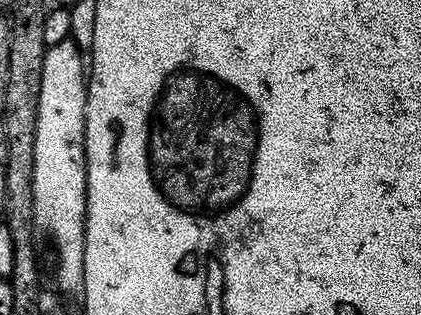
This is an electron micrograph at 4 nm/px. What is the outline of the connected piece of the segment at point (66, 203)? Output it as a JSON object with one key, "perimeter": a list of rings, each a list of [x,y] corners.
{"perimeter":[[[67,38],[61,41],[58,45],[48,47],[45,53],[45,64],[42,65],[42,81],[41,95],[38,97],[37,109],[37,133],[34,141],[34,167],[33,167],[33,209],[35,211],[35,222],[45,227],[48,230],[48,235],[52,238],[52,247],[56,250],[56,271],[60,274],[65,285],[72,289],[79,288],[84,281],[84,222],[86,221],[86,157],[84,156],[84,110],[86,109],[86,93],[88,85],[86,82],[86,59],[80,56],[78,48],[72,44],[73,40]]]}

